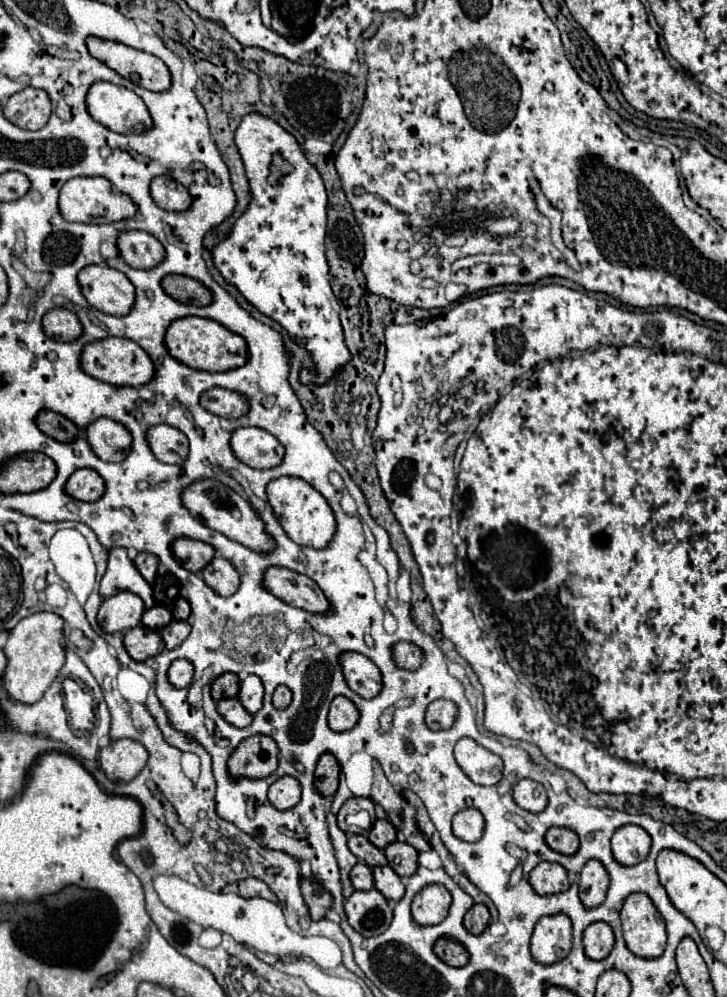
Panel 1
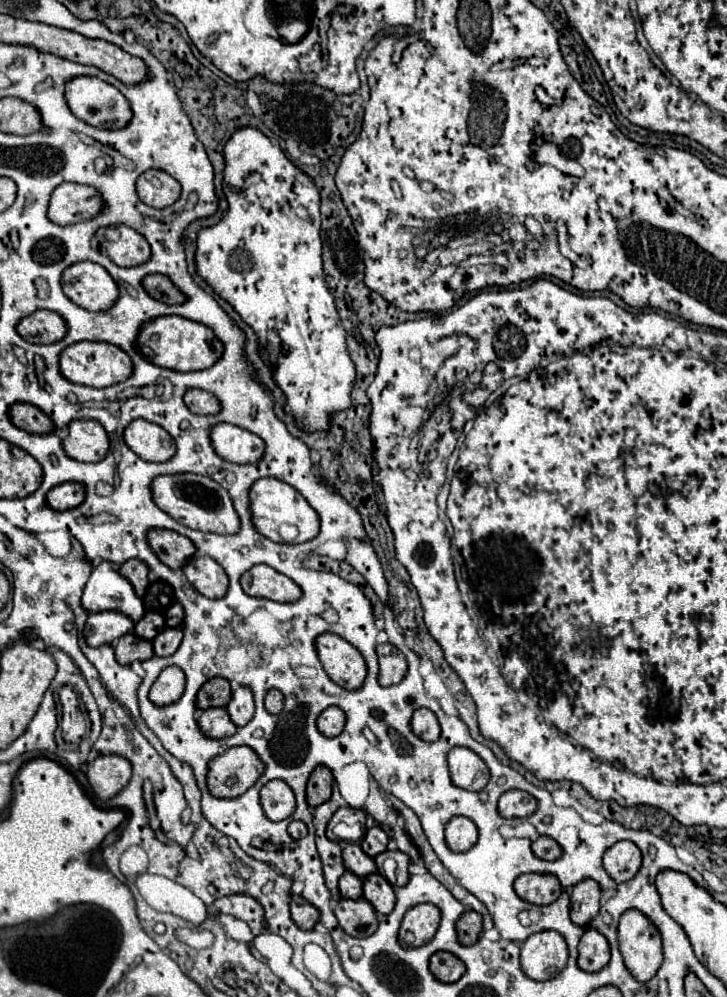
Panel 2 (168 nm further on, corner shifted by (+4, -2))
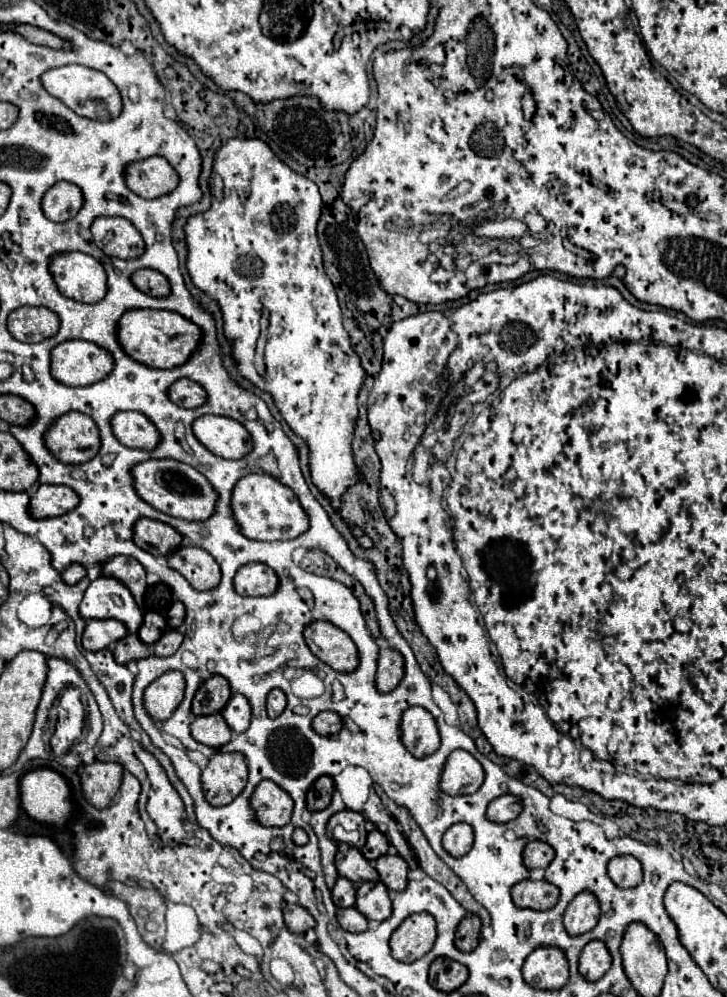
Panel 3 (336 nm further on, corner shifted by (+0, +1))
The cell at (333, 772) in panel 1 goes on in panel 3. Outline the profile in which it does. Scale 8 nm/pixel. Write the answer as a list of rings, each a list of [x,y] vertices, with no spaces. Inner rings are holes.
[[[329,775],[319,777],[319,779],[311,785],[311,789],[309,789],[309,793],[307,793],[307,809],[309,809],[311,813],[325,809],[325,807],[331,803],[333,789],[335,789],[335,785],[333,785],[333,779],[331,779]]]

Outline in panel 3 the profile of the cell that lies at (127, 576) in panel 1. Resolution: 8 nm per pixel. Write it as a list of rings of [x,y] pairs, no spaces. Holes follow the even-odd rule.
[[[101,575],[89,583],[85,597],[79,605],[79,613],[83,619],[121,619],[129,627],[129,633],[137,633],[141,627],[141,619],[143,619],[143,613],[137,607],[131,591],[119,579],[105,577],[105,575]]]

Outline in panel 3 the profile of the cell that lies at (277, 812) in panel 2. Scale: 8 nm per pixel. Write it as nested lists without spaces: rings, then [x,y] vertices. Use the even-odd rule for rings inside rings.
[[[265,779],[257,785],[251,805],[255,809],[257,821],[267,827],[283,827],[291,821],[293,815],[293,799],[291,795],[281,789],[277,783]]]

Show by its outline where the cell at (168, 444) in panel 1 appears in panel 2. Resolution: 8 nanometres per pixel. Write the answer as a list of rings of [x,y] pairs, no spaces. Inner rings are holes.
[[[143,418],[133,420],[123,430],[125,444],[143,460],[165,462],[175,454],[175,442],[161,426]]]

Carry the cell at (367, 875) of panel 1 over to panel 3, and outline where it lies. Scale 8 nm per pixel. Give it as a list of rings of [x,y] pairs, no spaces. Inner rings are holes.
[[[339,877],[333,887],[333,901],[337,907],[353,907],[355,905],[355,887],[349,879]]]

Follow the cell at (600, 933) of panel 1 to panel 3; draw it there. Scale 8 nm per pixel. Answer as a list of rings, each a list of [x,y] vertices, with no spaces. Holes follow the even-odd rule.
[[[589,941],[579,957],[579,973],[587,979],[587,981],[597,981],[601,979],[611,967],[611,953],[605,947],[603,941]]]

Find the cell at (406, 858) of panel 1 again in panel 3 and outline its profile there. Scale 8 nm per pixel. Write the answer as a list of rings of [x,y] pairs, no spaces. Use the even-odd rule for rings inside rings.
[[[383,855],[377,859],[375,869],[379,871],[379,879],[387,885],[387,889],[403,891],[407,887],[407,863],[401,855]]]

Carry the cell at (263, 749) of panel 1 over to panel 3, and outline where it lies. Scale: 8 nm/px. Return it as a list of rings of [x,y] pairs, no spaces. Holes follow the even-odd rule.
[[[215,753],[203,771],[203,791],[211,805],[229,805],[247,785],[249,767],[243,753]]]

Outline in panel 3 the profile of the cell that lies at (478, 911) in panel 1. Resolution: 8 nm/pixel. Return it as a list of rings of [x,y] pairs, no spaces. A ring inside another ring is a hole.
[[[477,915],[465,917],[455,933],[455,947],[461,951],[471,951],[479,943],[479,933],[481,933],[481,919]]]

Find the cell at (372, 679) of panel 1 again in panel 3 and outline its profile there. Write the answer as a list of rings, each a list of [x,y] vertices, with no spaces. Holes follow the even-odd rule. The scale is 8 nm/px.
[[[315,621],[305,629],[305,641],[315,657],[335,671],[351,673],[359,667],[359,651],[353,639],[329,621]]]

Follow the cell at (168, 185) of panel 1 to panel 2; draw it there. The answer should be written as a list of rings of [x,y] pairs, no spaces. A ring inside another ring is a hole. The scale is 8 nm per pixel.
[[[147,170],[137,178],[137,196],[153,208],[171,206],[179,194],[181,184],[163,170]]]

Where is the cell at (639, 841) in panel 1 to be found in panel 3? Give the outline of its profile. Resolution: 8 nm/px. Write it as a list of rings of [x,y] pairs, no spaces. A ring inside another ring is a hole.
[[[617,855],[609,861],[607,865],[609,877],[611,881],[621,887],[621,889],[629,889],[641,883],[643,879],[643,869],[639,859],[635,859],[633,855]]]

